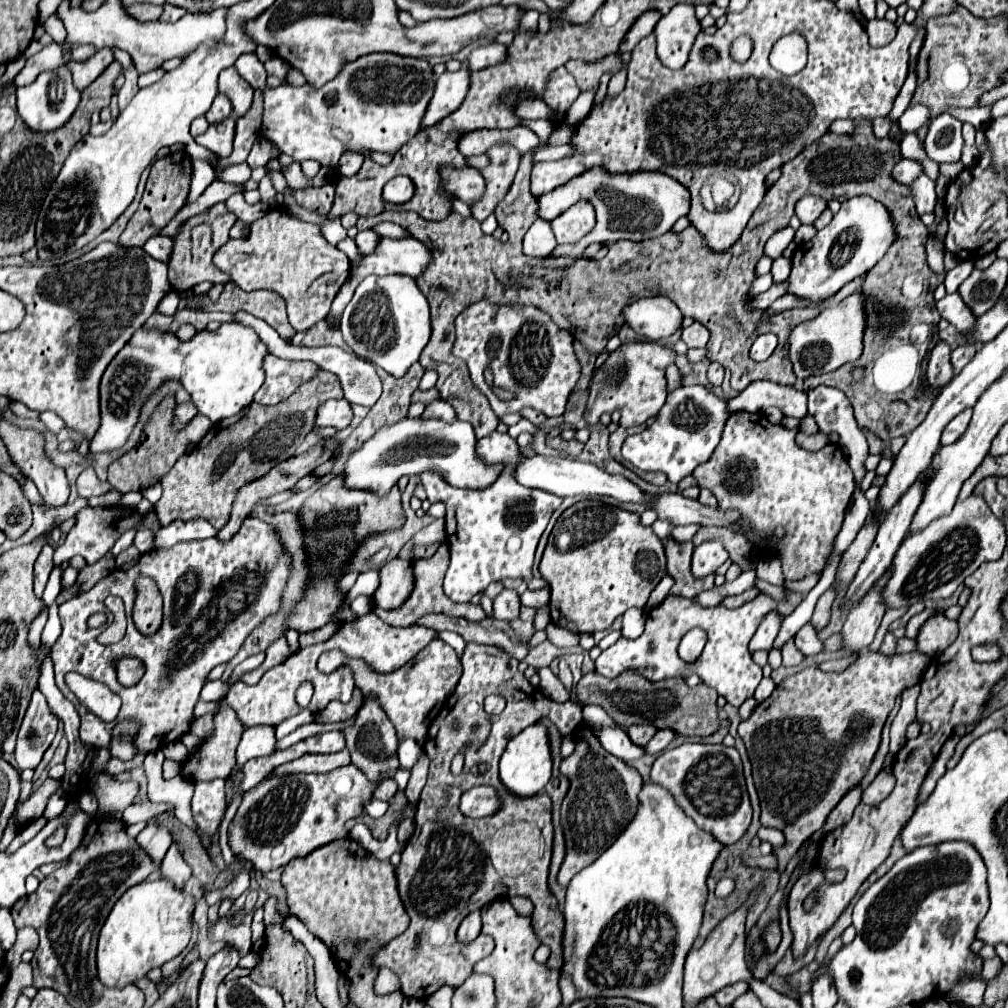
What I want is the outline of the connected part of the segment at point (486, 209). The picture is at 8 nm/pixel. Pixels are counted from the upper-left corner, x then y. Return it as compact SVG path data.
M495 145L487 151L491 163L489 167L481 169L481 175L485 177L486 189L483 199L477 205L470 205L473 217L477 221L483 221L494 213L497 204L505 197L509 185L515 179L517 167L519 167L519 151L509 145Z

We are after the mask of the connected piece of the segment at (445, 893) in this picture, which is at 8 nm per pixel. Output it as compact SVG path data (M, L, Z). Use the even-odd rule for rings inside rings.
M467 643L461 663L463 663L461 681L453 691L453 695L445 701L435 721L431 723L427 741L423 745L425 753L431 759L431 769L417 803L415 831L401 851L401 863L395 867L399 897L405 905L405 911L411 917L411 922L401 935L397 935L387 945L381 945L369 959L373 967L377 965L391 967L391 971L395 971L395 975L401 981L401 993L405 997L421 999L435 993L443 985L459 987L473 973L473 965L487 953L467 951L467 947L455 941L455 931L463 921L463 917L498 898L527 895L533 901L535 905L535 911L531 915L533 931L539 937L539 941L551 949L551 955L545 965L555 971L559 971L563 965L563 955L561 955L563 915L557 907L555 897L547 889L547 871L549 871L551 841L553 841L551 799L545 793L539 793L529 799L521 799L507 793L507 789L499 785L497 763L511 735L521 733L525 727L535 725L541 719L549 719L559 729L561 735L573 733L583 719L581 705L573 701L565 703L551 701L541 693L541 689L533 689L529 681L523 677L523 673L517 671L519 661L515 657L509 657L507 653L491 645ZM487 695L505 697L507 707L501 715L485 715L483 699ZM471 703L477 705L479 709L477 713L467 711L467 705ZM473 725L479 727L477 733L471 731ZM465 745L467 745L465 771L459 777L453 777L449 771L451 759ZM475 785L491 785L497 789L501 807L495 815L485 819L469 819L459 811L461 793ZM515 821L533 821L535 825L539 825L539 831L543 835L543 855L533 863L531 871L517 877L507 877L497 873L495 867L491 865L489 843L499 827ZM427 915L437 915L437 917L427 917ZM415 935L421 937L419 949L415 949Z

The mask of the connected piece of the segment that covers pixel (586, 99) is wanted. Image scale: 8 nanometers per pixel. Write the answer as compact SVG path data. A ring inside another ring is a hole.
M586 91L579 95L566 114L565 123L567 125L575 126L586 117L593 105L595 94L594 91Z

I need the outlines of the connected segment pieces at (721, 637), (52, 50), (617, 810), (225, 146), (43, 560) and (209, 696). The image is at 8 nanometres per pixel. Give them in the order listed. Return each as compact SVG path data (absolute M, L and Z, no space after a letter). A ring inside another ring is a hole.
M793 591L787 593L785 603L777 603L769 595L759 595L753 601L745 603L737 609L727 609L723 605L699 607L685 597L667 595L665 601L649 613L649 617L645 621L643 635L637 639L621 637L615 645L611 645L609 649L605 649L599 655L599 659L595 661L595 669L603 677L617 677L623 669L635 667L649 681L659 681L665 677L683 677L685 679L695 673L701 677L701 681L705 685L713 687L719 695L723 695L727 699L727 703L739 707L745 699L753 697L753 693L763 677L763 669L751 659L751 653L749 653L749 641L755 635L761 617L769 609L779 609L779 613L789 615L801 603L801 599L803 599L803 595L793 593ZM695 627L703 629L709 639L707 639L707 645L705 645L701 657L693 663L685 663L677 655L677 647L679 647L679 641L683 639L683 635Z
M49 43L45 45L37 55L29 57L25 67L17 73L15 77L15 85L17 87L23 87L23 85L29 85L31 81L35 81L35 77L41 73L41 71L55 71L59 67L63 67L65 61L63 61L63 55L61 55L61 45L59 43Z
M579 725L575 733L581 733L575 737L575 751L561 761L561 773L569 779L569 791L561 803L561 827L567 847L565 861L557 875L561 887L567 887L577 871L591 865L617 841L635 817L639 809L639 791L643 789L639 771L607 753L591 729Z
M227 117L217 125L209 125L209 129L203 135L195 137L195 141L223 159L231 155L233 137L235 137L235 117Z
M45 543L37 561L35 561L35 597L41 599L45 583L49 579L49 573L53 569L53 545Z
M220 679L207 681L205 687L203 687L203 691L201 691L201 699L203 701L217 701L217 699L221 699L225 695L227 695L227 687L225 687L225 683Z

